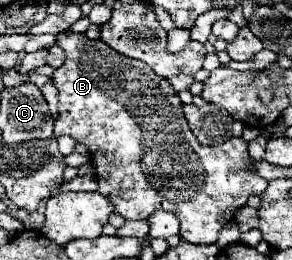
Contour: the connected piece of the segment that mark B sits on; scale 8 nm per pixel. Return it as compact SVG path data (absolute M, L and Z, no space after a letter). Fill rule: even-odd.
M64 31L58 35L58 45L66 51L66 61L60 69L56 69L56 73L52 75L52 81L54 85L58 87L60 91L60 103L58 103L58 109L60 109L60 117L58 121L54 123L54 135L60 137L60 135L70 135L72 139L76 139L78 143L84 143L88 147L88 153L92 157L92 165L96 167L96 177L98 177L98 191L102 195L106 195L110 199L110 203L114 205L114 213L122 215L124 219L146 219L150 213L158 211L158 209L166 209L166 211L172 211L178 219L180 219L180 235L190 241L190 243L216 243L218 241L218 233L220 229L234 219L234 213L236 209L244 207L248 197L250 195L262 195L268 187L268 181L262 179L260 175L256 175L254 171L250 171L248 163L246 163L246 157L248 157L248 143L242 137L231 137L224 143L216 145L216 147L206 147L206 145L200 145L200 141L194 137L194 133L190 131L184 115L182 115L182 103L176 95L176 91L170 87L170 83L162 77L158 77L150 67L146 67L146 63L142 61L134 61L130 57L124 57L124 55L118 55L114 49L110 49L106 43L102 43L100 39L96 41L90 41L86 35L82 33L72 33L72 31Z

